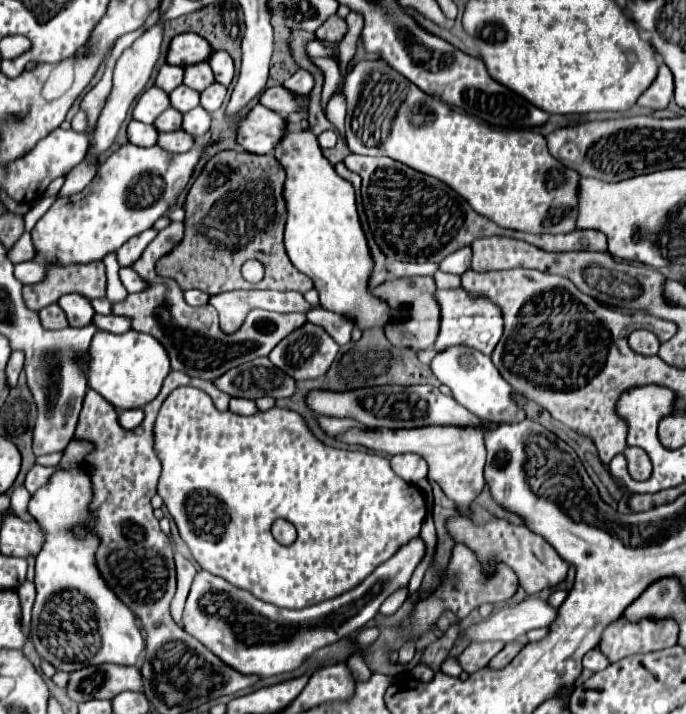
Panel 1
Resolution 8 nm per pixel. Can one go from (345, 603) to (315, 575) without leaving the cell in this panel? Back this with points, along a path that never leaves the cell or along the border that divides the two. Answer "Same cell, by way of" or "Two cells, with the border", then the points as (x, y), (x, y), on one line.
Two cells, with the border (293, 609), (309, 608), (320, 602), (330, 600), (330, 598), (340, 596), (340, 594), (356, 588), (358, 584), (361, 584), (372, 574)

